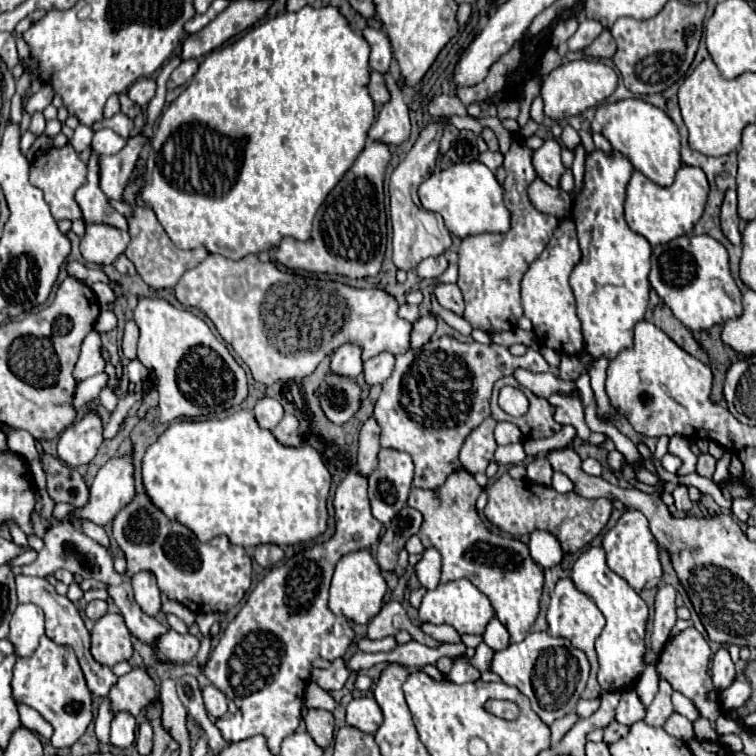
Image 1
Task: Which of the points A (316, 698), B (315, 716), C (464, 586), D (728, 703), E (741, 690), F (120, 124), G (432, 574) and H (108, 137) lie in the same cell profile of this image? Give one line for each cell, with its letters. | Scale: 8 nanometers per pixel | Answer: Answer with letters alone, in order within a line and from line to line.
A
B
C
D E
F
G
H

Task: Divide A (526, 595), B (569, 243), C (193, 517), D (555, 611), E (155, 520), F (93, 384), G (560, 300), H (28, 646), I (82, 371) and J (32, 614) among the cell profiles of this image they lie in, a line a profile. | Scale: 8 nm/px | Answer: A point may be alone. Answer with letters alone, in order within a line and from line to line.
A
B G
C
D
E
F
H J
I

